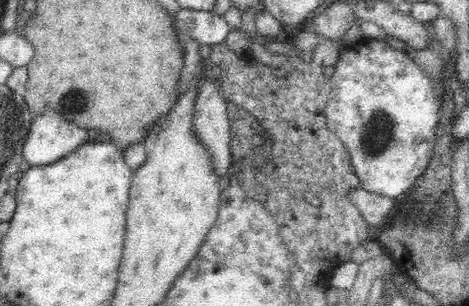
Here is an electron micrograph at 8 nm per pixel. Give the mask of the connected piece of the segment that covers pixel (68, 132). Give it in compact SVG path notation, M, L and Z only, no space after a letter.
M48 109L33 116L30 131L22 149L23 160L30 166L48 166L72 153L93 134L62 119L60 113Z

